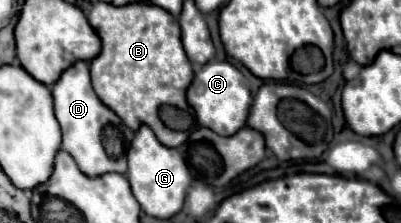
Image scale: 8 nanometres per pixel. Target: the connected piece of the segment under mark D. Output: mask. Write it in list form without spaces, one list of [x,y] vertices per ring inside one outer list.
[[[79,60],[71,68],[67,68],[67,72],[63,72],[63,76],[51,86],[51,94],[55,98],[55,116],[63,130],[61,148],[75,158],[79,170],[91,178],[97,178],[109,172],[125,174],[127,172],[125,156],[111,158],[103,146],[103,128],[109,124],[121,124],[121,120],[95,96],[91,88],[87,62]]]

